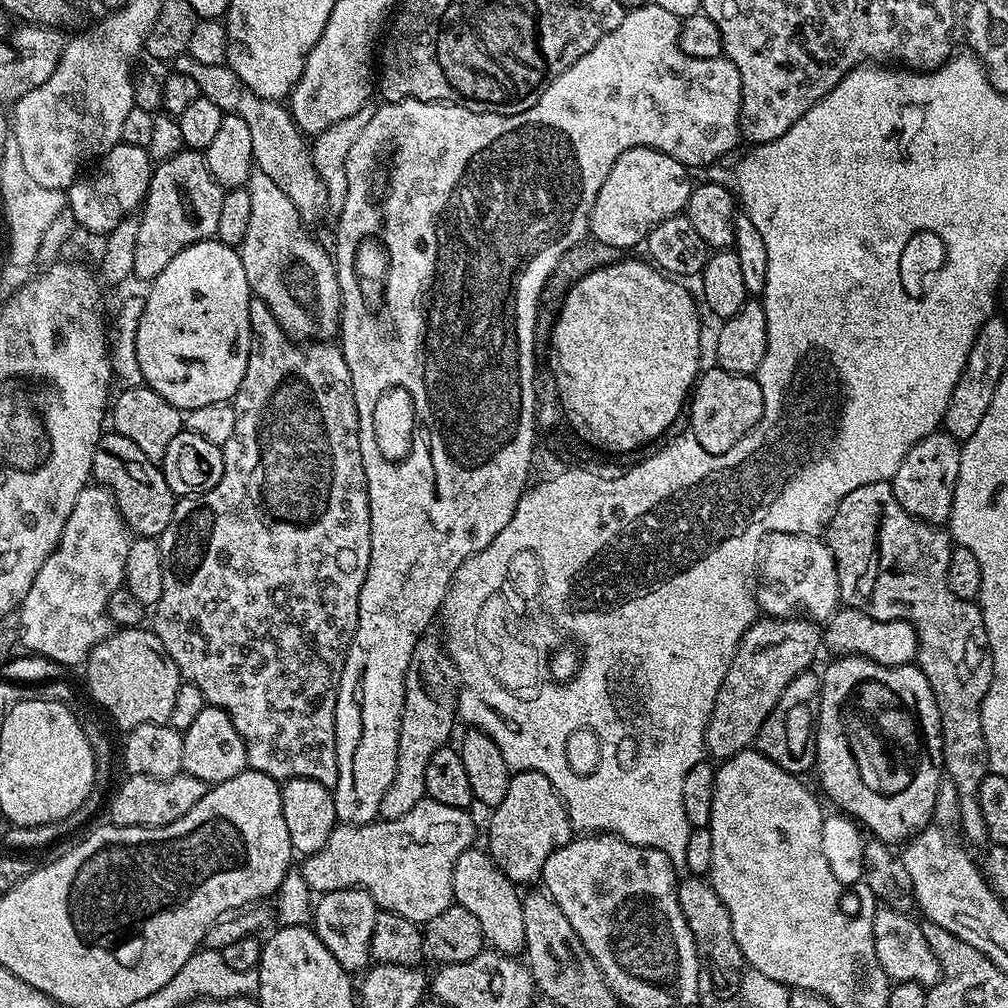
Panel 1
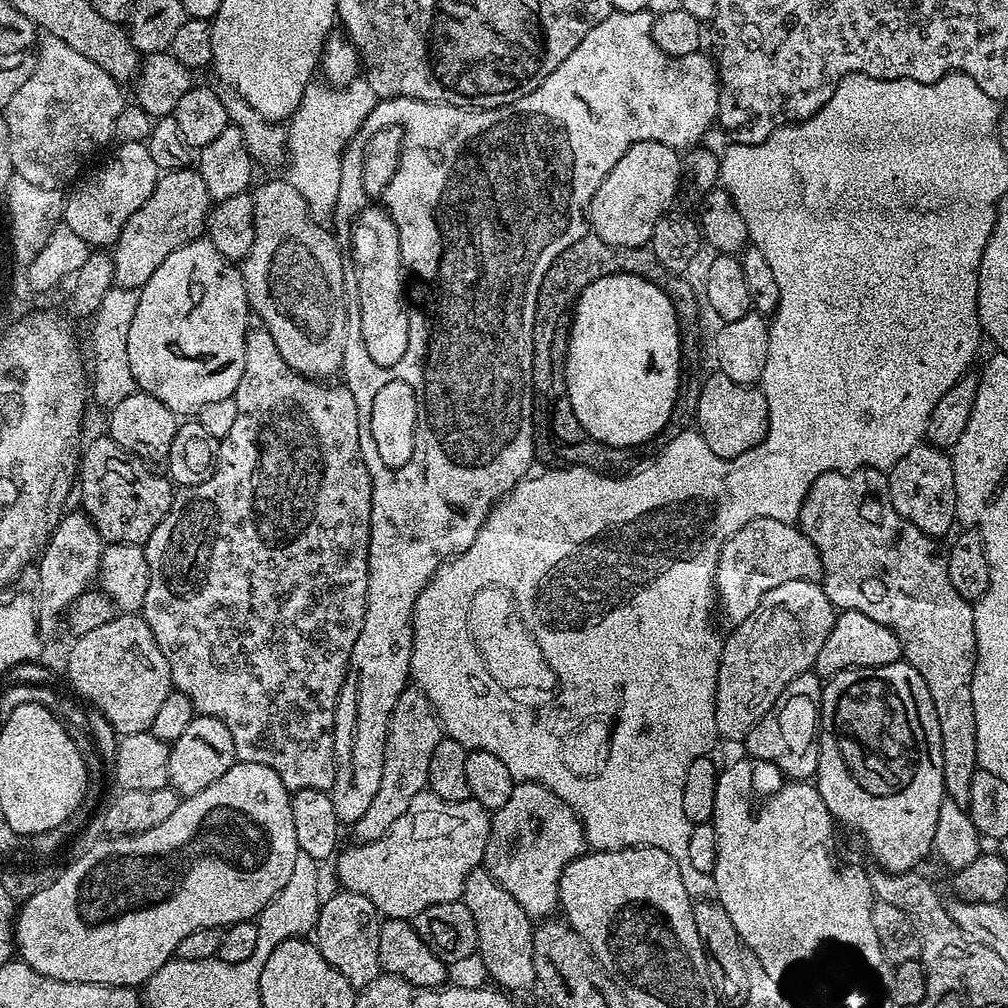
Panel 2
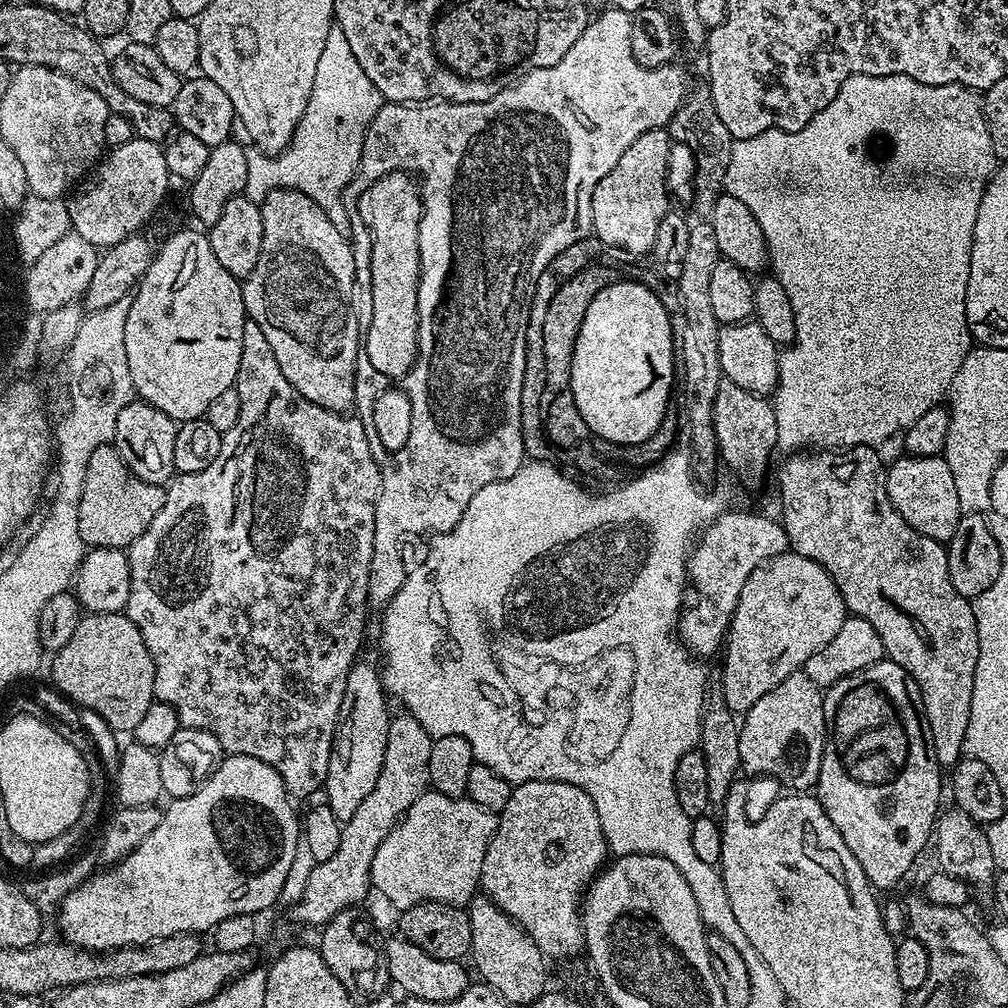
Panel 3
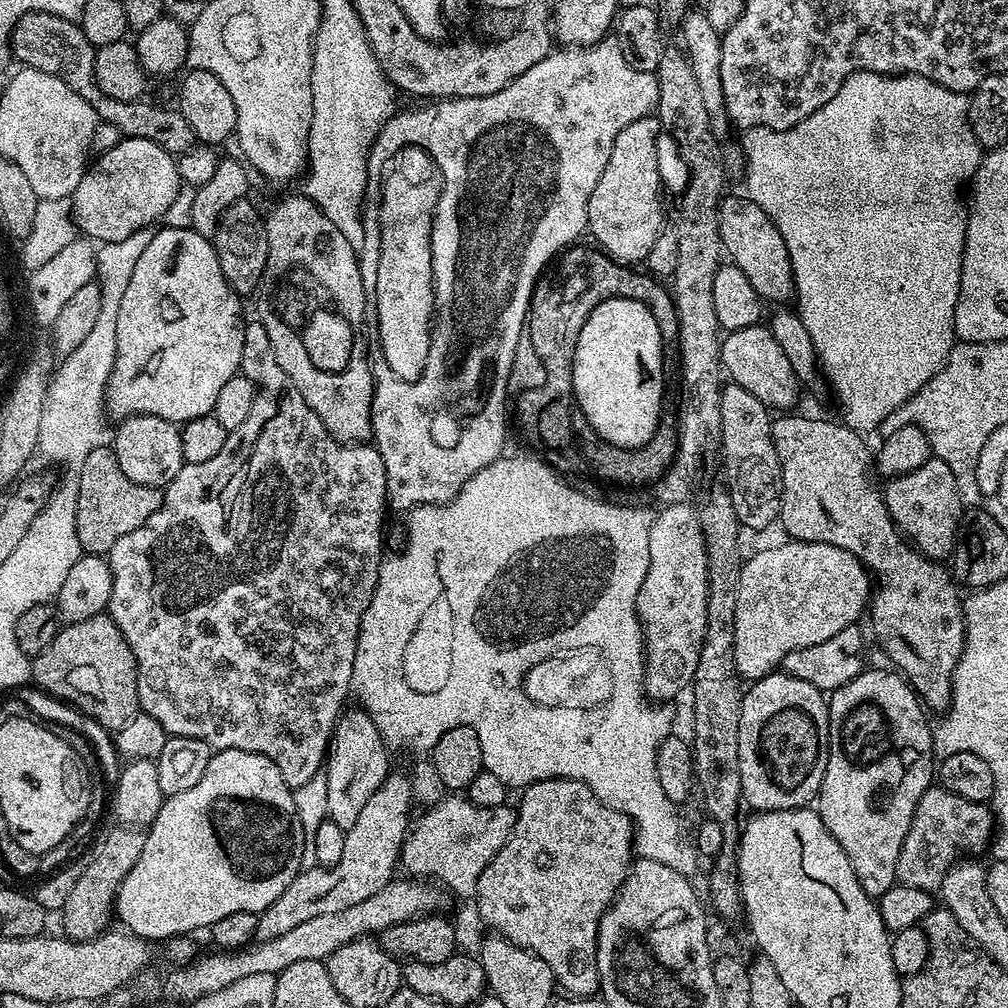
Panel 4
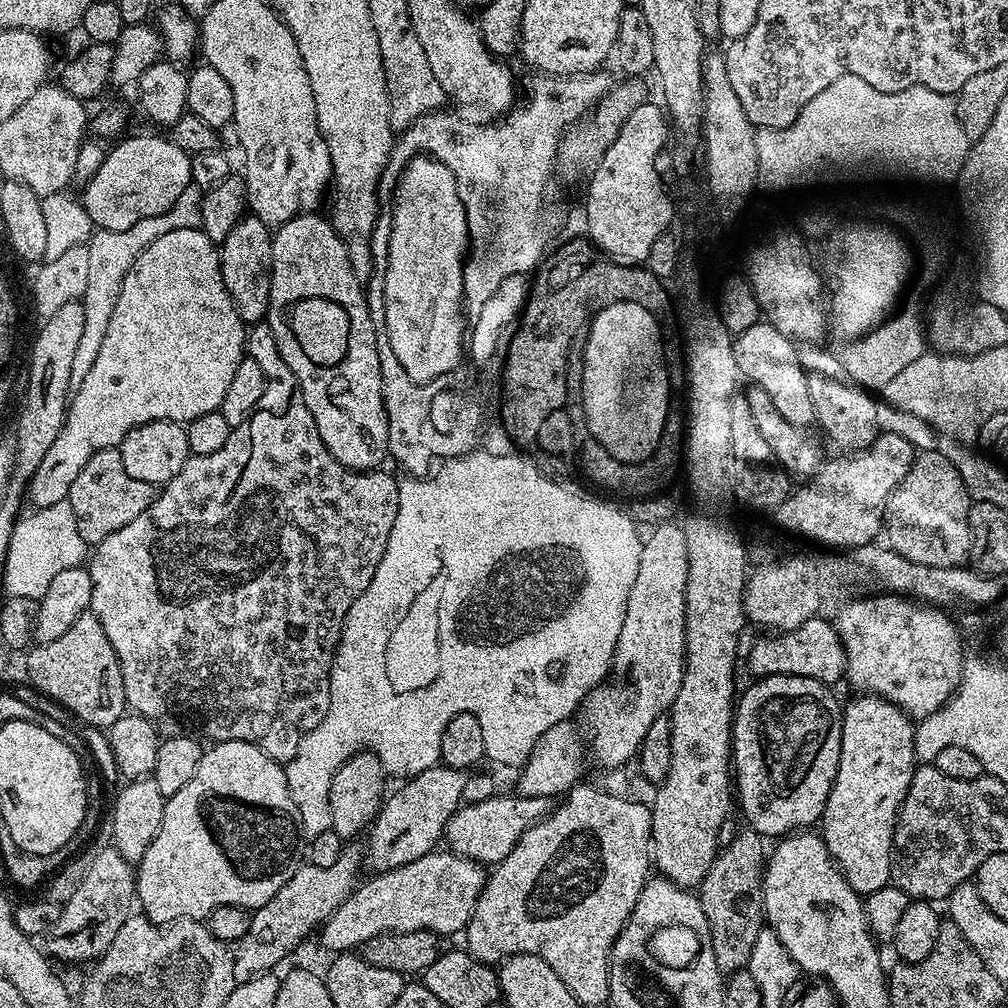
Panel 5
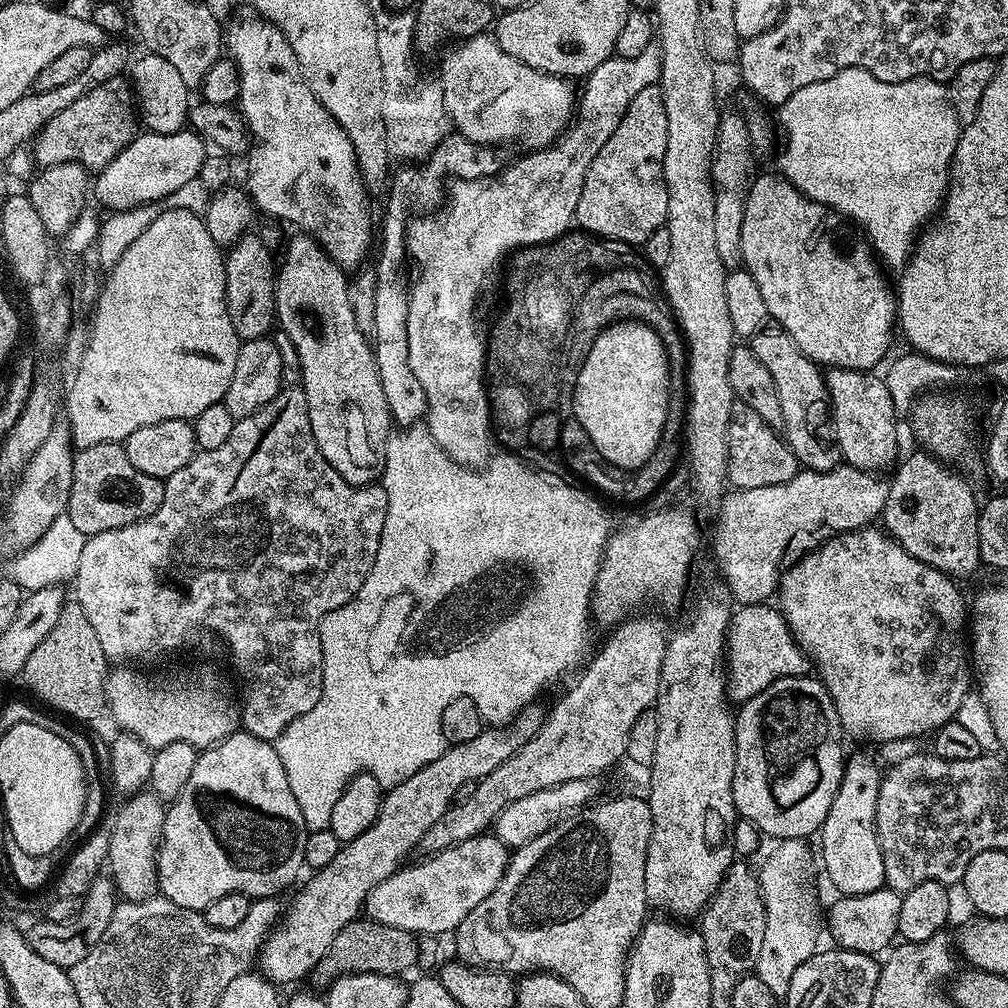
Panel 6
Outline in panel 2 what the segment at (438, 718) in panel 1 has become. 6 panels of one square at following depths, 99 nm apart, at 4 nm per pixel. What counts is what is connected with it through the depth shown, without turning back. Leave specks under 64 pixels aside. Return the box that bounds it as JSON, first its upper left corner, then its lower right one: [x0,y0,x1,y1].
[350,686,441,844]

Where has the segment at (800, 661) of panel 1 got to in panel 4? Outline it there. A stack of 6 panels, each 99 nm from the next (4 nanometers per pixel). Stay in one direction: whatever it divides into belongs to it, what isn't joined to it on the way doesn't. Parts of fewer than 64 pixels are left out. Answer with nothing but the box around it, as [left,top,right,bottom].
[734,538,874,682]

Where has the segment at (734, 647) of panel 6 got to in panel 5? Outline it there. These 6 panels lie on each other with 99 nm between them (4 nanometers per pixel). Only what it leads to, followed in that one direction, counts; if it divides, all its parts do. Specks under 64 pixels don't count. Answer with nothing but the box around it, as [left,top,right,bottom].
[748,619,845,686]

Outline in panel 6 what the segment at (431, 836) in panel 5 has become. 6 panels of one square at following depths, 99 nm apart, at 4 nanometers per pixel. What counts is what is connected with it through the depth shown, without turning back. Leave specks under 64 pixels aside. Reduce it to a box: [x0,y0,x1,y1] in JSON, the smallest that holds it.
[258,706,545,986]

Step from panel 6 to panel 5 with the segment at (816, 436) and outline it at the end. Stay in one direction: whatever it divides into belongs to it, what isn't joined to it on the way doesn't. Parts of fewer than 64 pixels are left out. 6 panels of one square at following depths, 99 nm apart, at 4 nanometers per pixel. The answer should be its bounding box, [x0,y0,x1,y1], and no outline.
[733,322,816,430]

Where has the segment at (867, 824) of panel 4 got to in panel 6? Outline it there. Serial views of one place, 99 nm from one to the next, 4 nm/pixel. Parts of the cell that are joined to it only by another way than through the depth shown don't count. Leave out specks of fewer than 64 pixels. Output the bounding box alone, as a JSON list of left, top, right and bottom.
[818,755,885,896]

